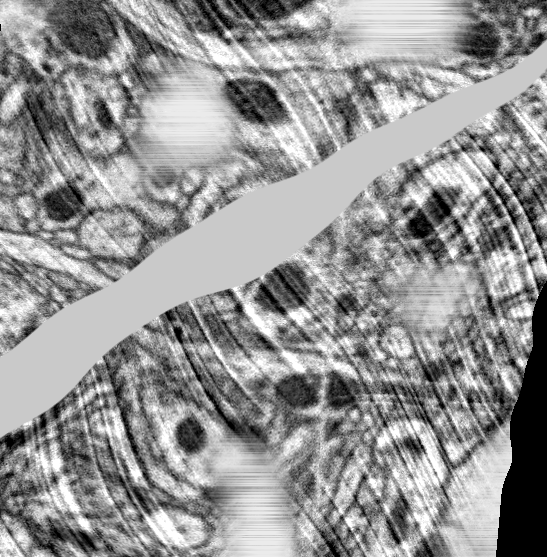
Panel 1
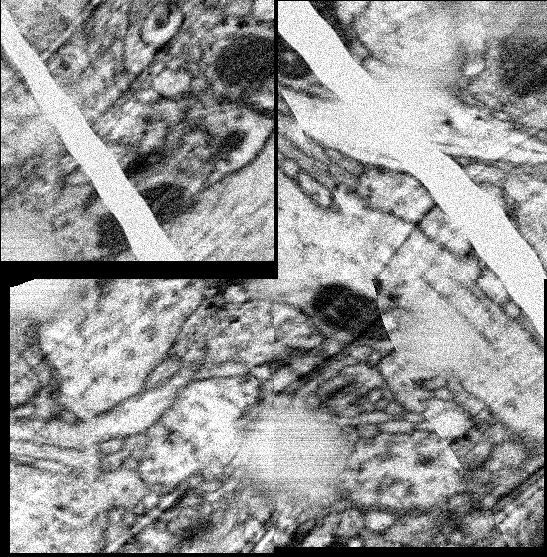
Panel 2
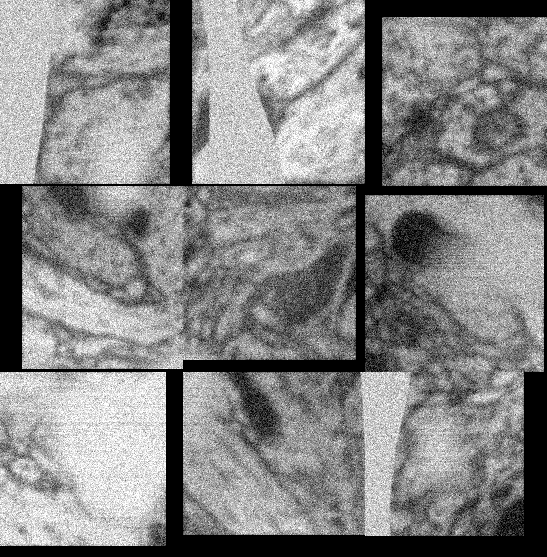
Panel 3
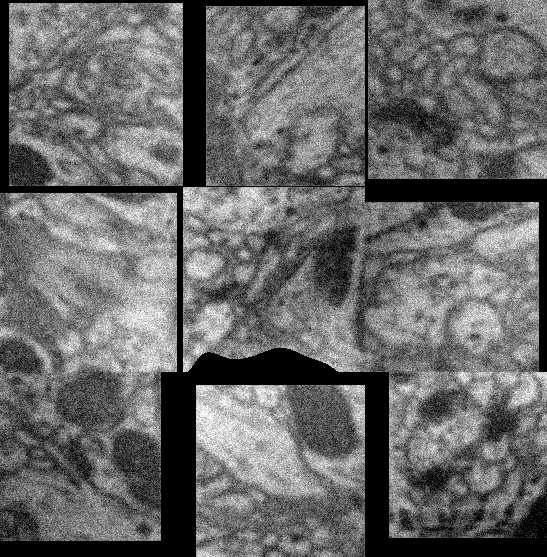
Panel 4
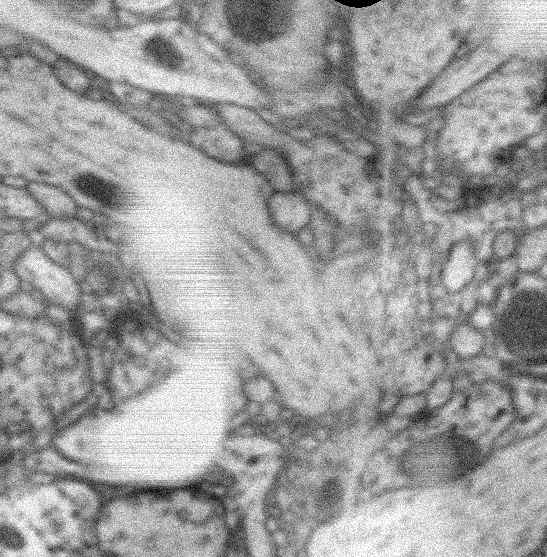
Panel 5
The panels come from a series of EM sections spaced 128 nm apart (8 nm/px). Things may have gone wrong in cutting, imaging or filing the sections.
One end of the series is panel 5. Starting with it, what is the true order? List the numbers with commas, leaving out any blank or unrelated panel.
5, 2, 3, 4, 1

